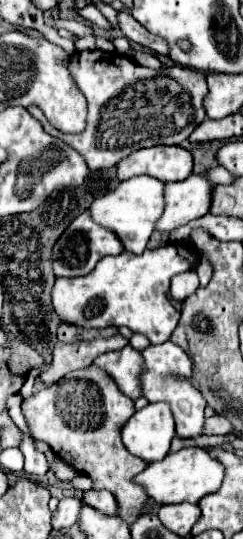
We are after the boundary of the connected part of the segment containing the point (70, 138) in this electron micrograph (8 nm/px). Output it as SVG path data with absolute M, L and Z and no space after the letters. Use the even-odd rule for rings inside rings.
M76 52L70 56L70 72L88 100L88 126L80 134L62 134L44 118L42 110L30 106L28 112L42 128L80 152L90 170L116 166L136 150L156 144L182 144L192 130L206 118L204 98L208 92L206 74L186 66L164 66L160 70L144 68L118 52ZM168 134L168 136L166 136ZM162 140L162 142L156 142Z

